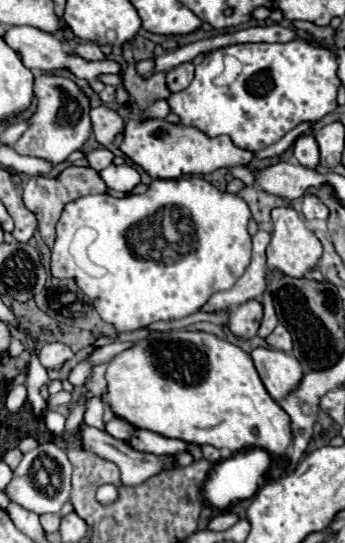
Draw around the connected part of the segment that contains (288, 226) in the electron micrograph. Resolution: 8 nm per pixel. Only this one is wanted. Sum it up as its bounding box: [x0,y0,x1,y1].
[266,206,322,278]

